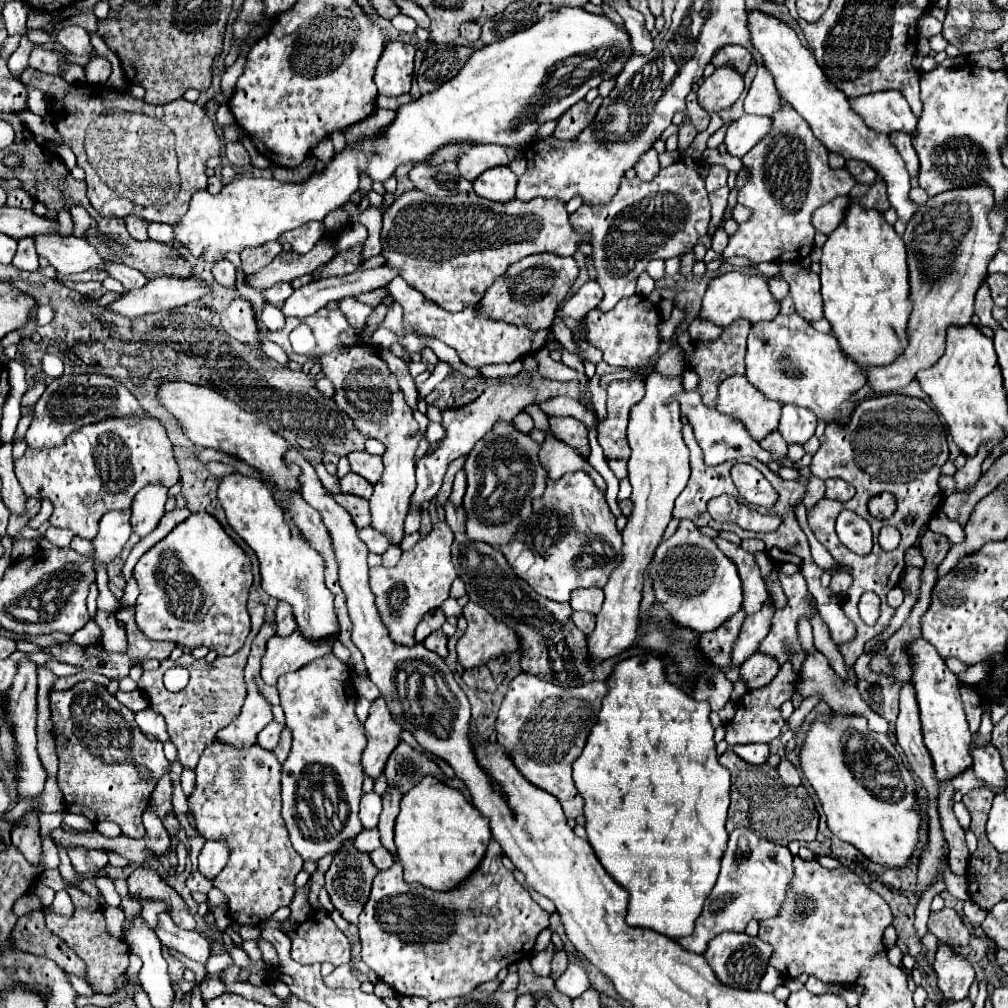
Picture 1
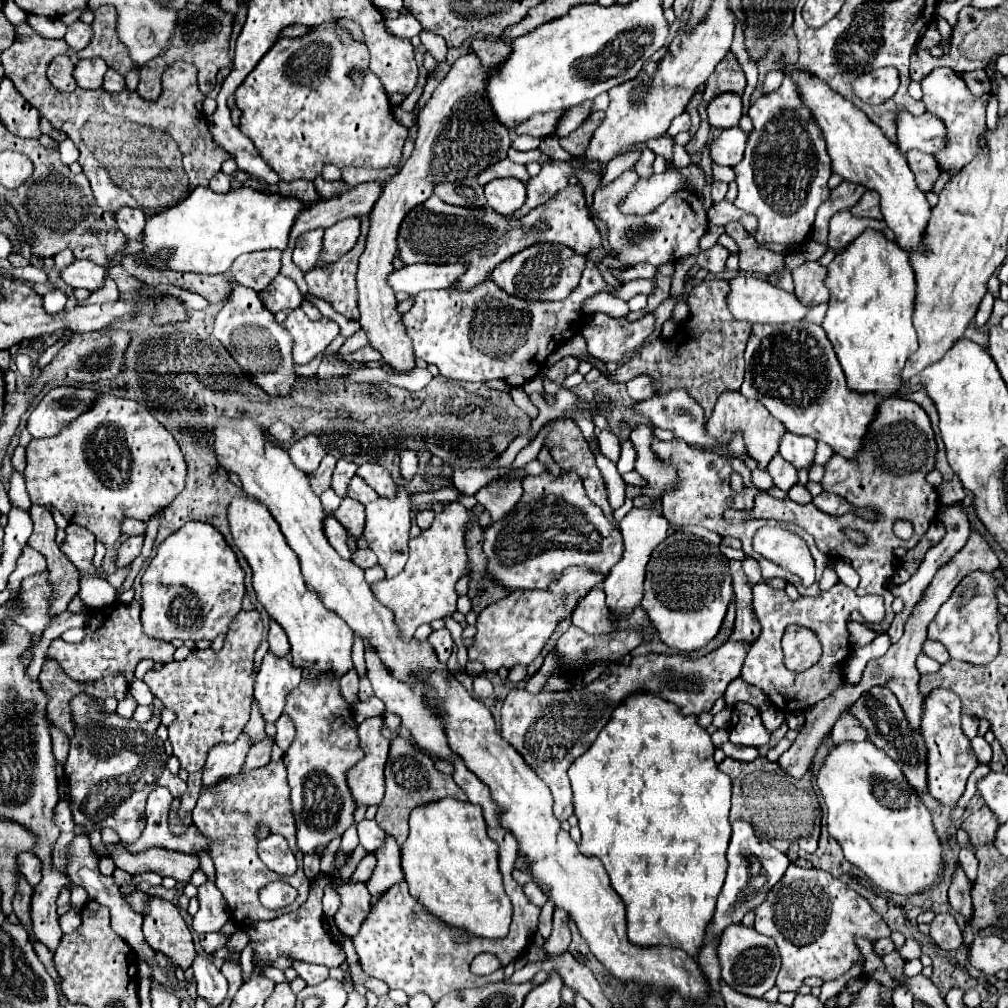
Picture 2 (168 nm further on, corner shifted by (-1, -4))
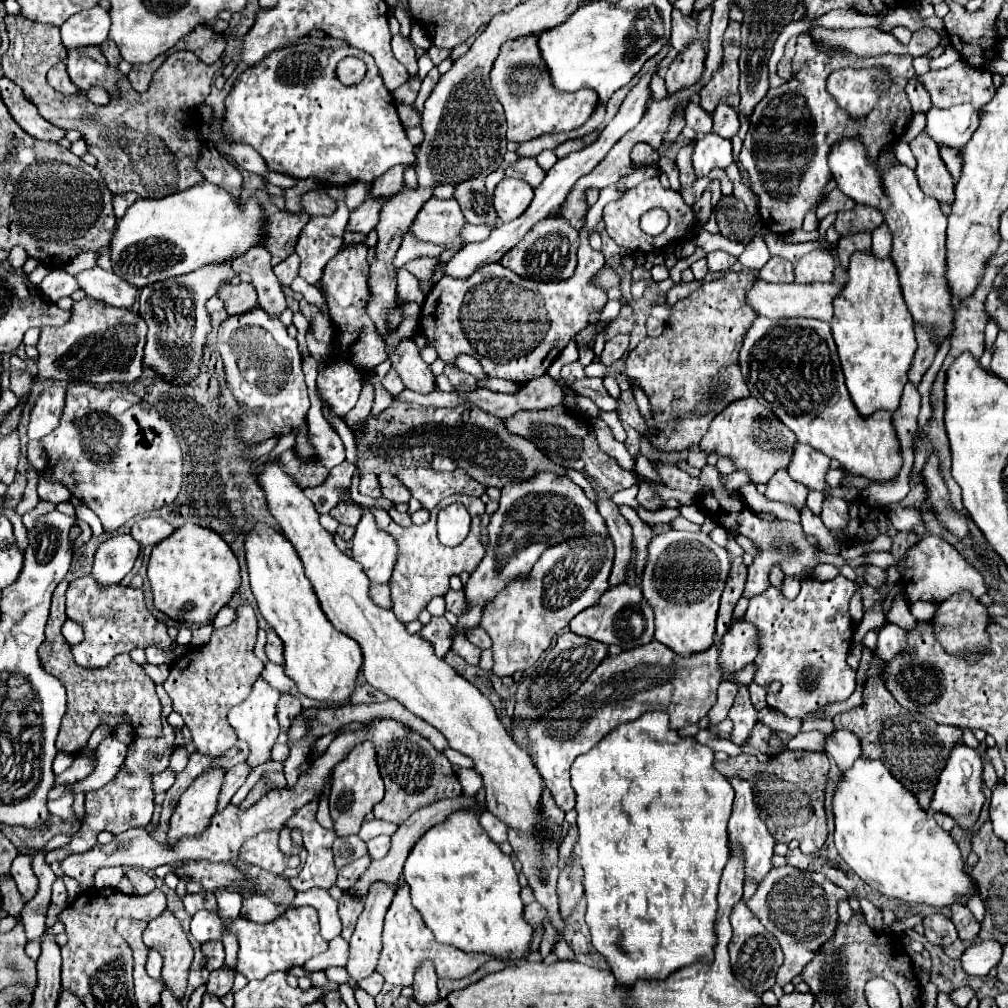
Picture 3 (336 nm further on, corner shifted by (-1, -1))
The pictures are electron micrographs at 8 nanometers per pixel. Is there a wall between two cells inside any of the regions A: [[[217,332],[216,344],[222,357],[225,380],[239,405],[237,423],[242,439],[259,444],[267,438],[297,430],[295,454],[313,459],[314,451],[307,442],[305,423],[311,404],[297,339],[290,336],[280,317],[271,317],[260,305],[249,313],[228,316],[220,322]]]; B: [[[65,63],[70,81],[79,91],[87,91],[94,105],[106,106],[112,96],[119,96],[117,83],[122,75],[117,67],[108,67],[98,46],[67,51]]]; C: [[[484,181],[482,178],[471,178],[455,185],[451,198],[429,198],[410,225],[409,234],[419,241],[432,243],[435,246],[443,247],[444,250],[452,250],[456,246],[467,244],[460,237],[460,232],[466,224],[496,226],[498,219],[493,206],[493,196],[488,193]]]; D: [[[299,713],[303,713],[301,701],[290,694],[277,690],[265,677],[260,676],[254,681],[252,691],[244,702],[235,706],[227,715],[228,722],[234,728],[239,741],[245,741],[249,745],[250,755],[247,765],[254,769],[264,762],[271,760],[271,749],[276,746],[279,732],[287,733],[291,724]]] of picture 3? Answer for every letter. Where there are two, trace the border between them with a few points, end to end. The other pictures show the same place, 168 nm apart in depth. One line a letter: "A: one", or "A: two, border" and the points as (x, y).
A: one
B: two, border (87, 91), (91, 86), (97, 84), (106, 88), (112, 95)
C: two, border (453, 196), (461, 209), (468, 222)
D: two, border (283, 693), (278, 699), (276, 706), (276, 718), (280, 730)

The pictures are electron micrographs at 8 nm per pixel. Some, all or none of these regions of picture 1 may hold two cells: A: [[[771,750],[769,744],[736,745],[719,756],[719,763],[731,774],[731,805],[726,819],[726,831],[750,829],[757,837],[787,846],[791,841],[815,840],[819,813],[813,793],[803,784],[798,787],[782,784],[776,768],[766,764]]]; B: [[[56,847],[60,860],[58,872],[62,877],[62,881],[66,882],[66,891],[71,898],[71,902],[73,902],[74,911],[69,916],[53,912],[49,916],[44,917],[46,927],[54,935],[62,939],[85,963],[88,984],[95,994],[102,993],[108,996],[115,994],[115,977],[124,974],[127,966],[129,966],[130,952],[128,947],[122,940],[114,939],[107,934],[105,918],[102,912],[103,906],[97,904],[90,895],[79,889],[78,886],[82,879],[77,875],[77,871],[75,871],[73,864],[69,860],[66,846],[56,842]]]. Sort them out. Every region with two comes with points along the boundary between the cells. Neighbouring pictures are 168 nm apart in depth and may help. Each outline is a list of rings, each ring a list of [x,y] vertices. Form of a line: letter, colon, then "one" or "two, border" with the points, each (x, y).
A: two, border (732, 747), (737, 754), (750, 764), (765, 764)
B: one

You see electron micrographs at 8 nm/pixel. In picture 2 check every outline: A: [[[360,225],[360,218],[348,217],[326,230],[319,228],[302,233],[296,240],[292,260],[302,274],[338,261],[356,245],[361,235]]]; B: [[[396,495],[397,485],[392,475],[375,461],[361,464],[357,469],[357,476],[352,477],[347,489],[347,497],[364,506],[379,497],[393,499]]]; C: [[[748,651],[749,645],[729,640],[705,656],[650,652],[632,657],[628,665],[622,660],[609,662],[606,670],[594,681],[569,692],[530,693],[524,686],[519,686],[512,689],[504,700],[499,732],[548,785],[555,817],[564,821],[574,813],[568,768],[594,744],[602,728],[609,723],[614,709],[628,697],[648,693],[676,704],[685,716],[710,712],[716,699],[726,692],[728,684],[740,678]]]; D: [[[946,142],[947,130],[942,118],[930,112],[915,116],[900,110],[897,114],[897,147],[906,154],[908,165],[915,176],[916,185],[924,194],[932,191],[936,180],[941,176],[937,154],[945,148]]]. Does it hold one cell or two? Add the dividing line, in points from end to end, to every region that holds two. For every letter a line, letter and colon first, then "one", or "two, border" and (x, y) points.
A: two, border (325, 230), (323, 232), (322, 249), (320, 258), (316, 263), (317, 265)
B: two, border (357, 476), (359, 475), (379, 496)
C: one
D: two, border (905, 153), (912, 148), (916, 148), (936, 156)

